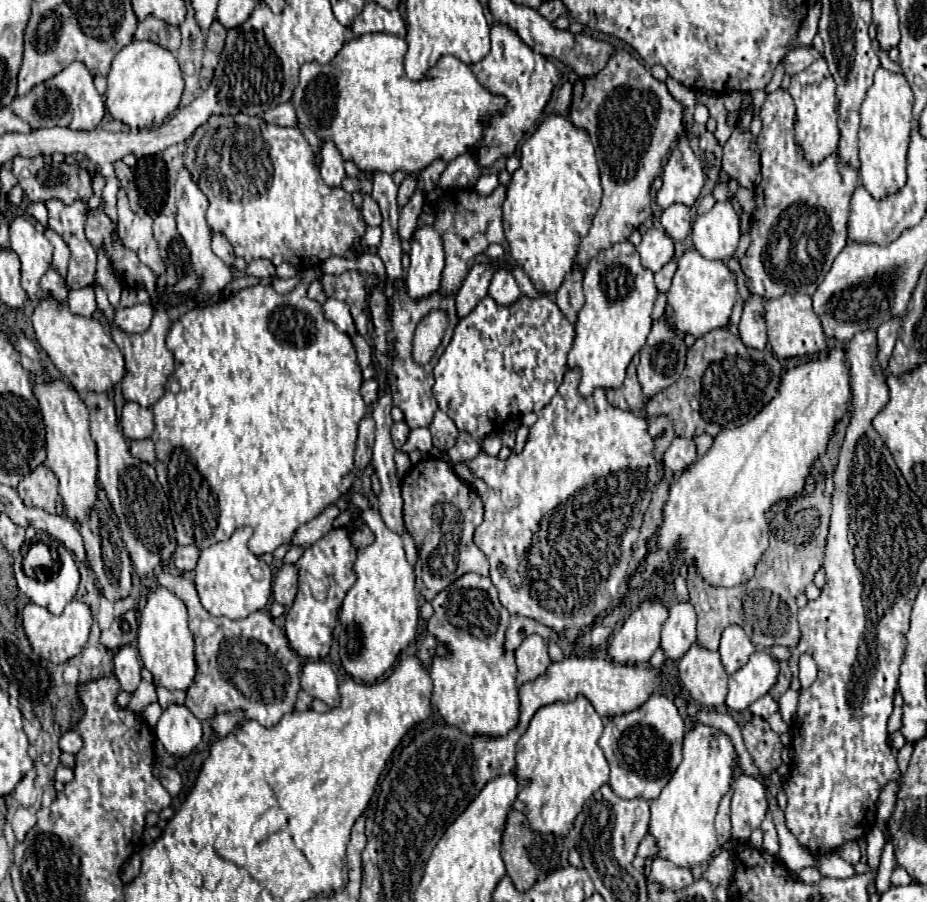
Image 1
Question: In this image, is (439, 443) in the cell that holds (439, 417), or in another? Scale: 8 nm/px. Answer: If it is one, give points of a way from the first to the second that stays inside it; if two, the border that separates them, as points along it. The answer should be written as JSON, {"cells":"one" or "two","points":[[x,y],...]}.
{"cells":"one","points":[[444,431]]}

